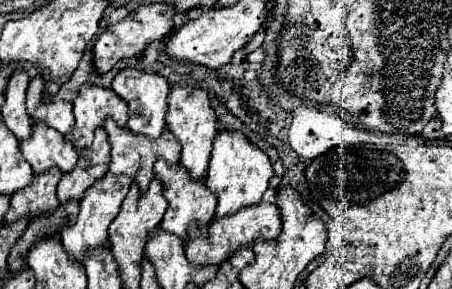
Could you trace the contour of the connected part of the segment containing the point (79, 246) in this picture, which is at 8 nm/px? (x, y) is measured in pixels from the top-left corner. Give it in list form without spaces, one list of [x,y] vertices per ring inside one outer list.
[[[107,173],[103,179],[99,179],[91,191],[85,193],[85,197],[81,199],[81,211],[79,211],[79,221],[73,225],[73,229],[63,229],[63,249],[65,253],[75,261],[75,263],[83,263],[85,253],[99,249],[99,247],[107,247],[109,245],[109,237],[107,237],[107,227],[111,225],[111,221],[117,217],[119,207],[127,195],[131,187],[131,179],[123,177],[123,175],[111,175]]]

